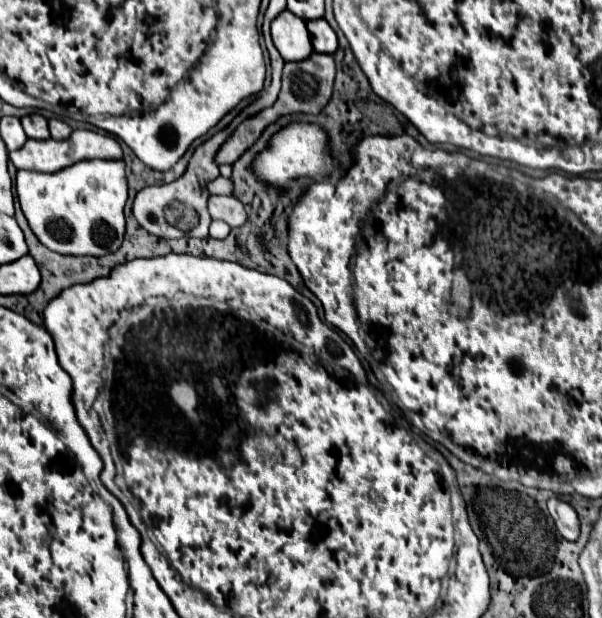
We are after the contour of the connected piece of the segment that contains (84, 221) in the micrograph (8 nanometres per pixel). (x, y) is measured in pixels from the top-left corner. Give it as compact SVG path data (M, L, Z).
M84 159L56 173L18 171L16 191L30 229L50 251L60 255L114 253L124 237L124 203L128 181L122 159Z

